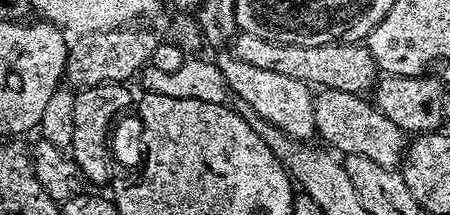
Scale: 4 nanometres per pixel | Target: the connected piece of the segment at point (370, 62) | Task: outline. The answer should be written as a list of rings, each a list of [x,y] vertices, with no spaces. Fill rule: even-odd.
[[[239,32],[234,36],[232,50],[239,58],[248,60],[248,64],[256,64],[256,68],[268,68],[270,72],[280,72],[280,76],[295,78],[314,88],[339,90],[349,94],[369,91],[380,74],[369,49],[356,42],[329,42],[319,46],[305,46],[284,44],[272,38],[260,40],[260,36]]]

